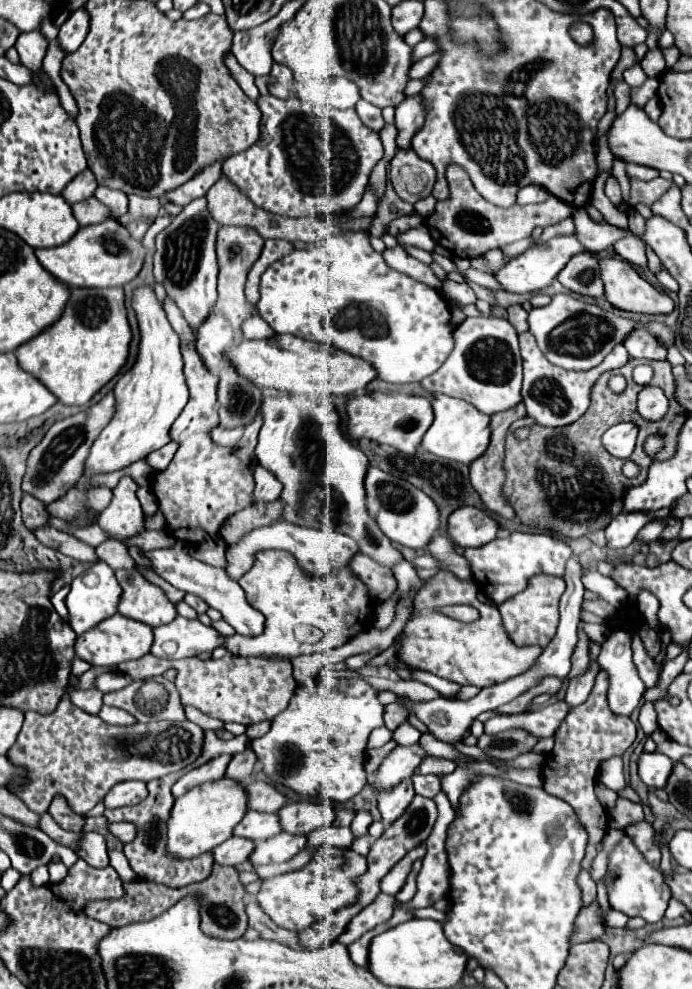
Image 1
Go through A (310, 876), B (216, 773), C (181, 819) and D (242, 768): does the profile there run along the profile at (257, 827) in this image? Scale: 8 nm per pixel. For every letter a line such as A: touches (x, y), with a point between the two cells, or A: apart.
A: apart
B: apart
C: touches (239, 822)
D: apart

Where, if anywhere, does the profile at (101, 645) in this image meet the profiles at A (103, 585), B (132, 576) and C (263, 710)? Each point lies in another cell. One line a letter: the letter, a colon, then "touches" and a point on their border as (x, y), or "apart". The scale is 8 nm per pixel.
A: touches (98, 623)
B: touches (134, 619)
C: touches (134, 659)

